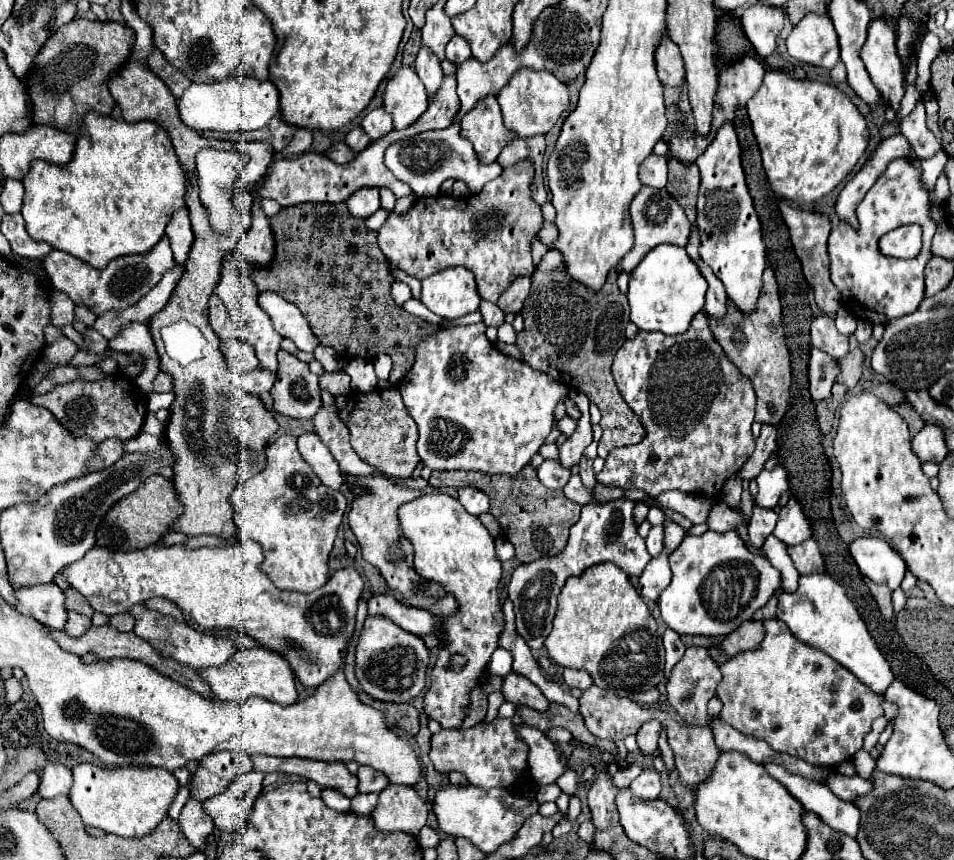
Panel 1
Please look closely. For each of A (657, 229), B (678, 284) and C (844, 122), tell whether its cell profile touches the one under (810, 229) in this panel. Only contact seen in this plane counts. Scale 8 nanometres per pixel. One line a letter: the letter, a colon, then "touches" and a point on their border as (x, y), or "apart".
A: apart
B: apart
C: touches (790, 202)

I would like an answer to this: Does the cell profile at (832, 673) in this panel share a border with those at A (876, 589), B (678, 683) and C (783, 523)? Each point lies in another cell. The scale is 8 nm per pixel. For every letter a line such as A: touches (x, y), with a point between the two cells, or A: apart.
A: apart
B: touches (719, 681)
C: apart

